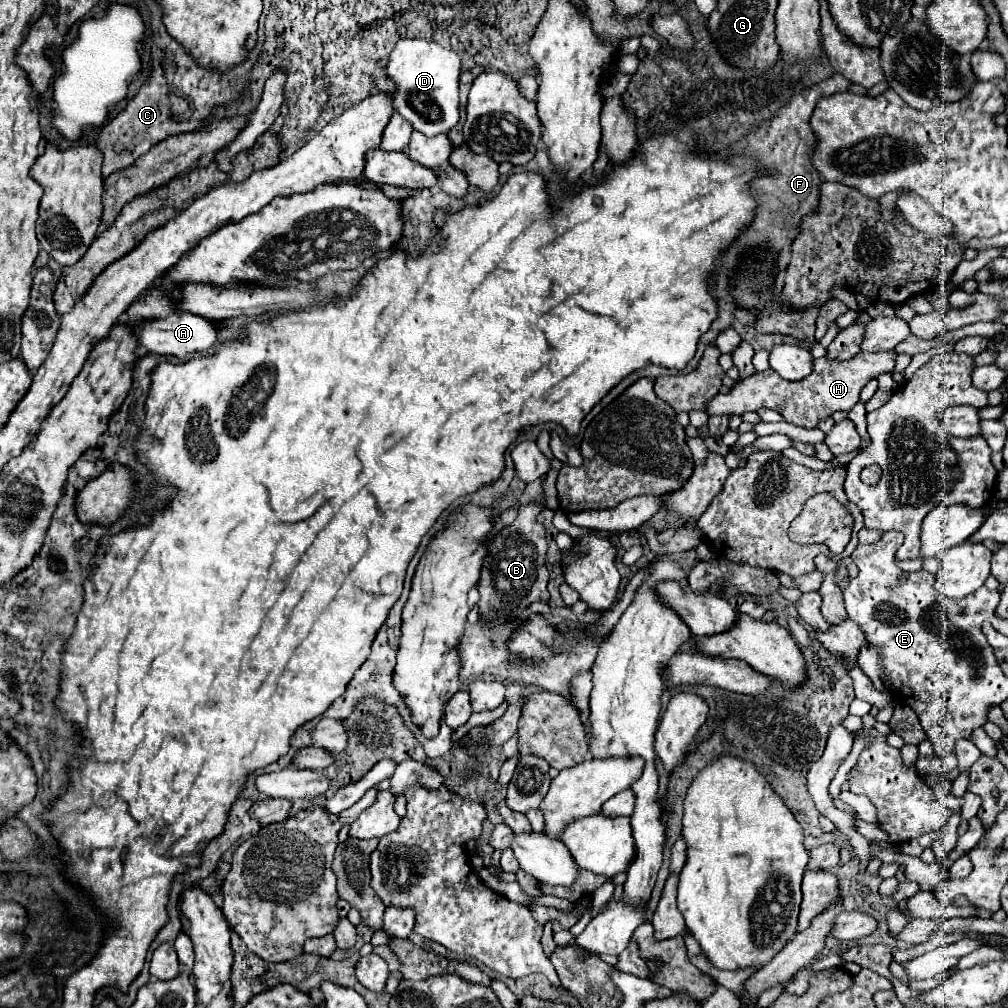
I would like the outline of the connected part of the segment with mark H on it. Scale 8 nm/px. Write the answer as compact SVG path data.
M892 351L858 353L852 357L852 361L832 361L822 357L814 361L812 375L808 375L808 379L800 379L798 383L788 383L786 379L780 379L772 369L766 369L734 385L730 393L716 395L712 405L708 405L708 415L742 415L746 411L768 407L778 411L788 423L812 429L816 427L818 419L826 419L834 411L850 411L858 403L860 392L870 379L893 371L896 365L894 359L896 357Z

